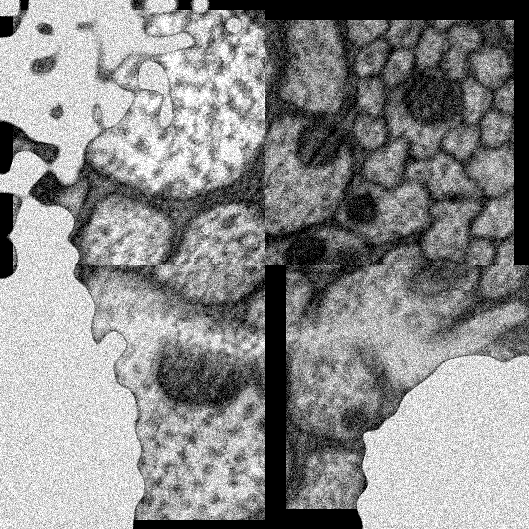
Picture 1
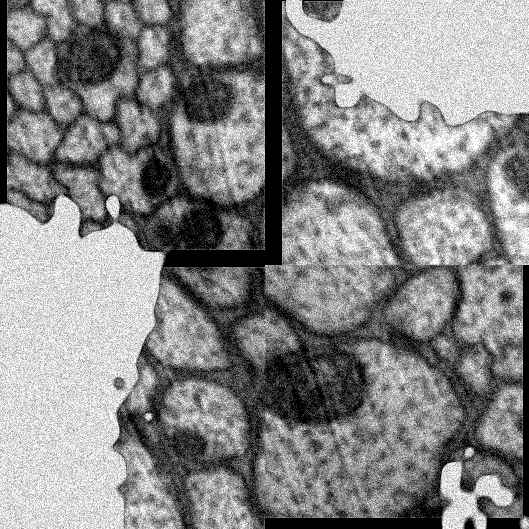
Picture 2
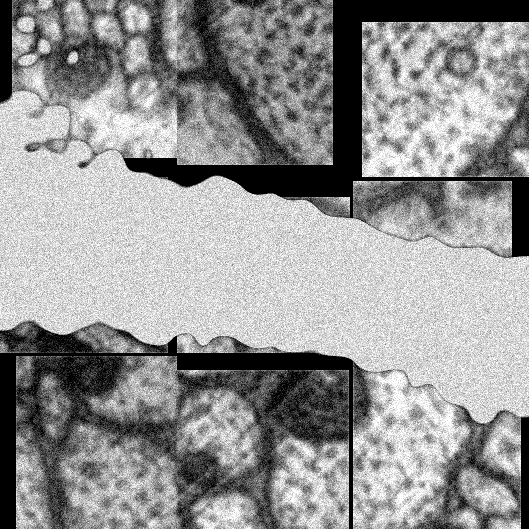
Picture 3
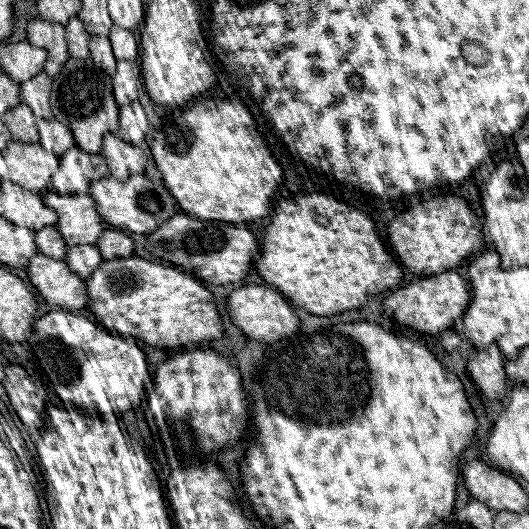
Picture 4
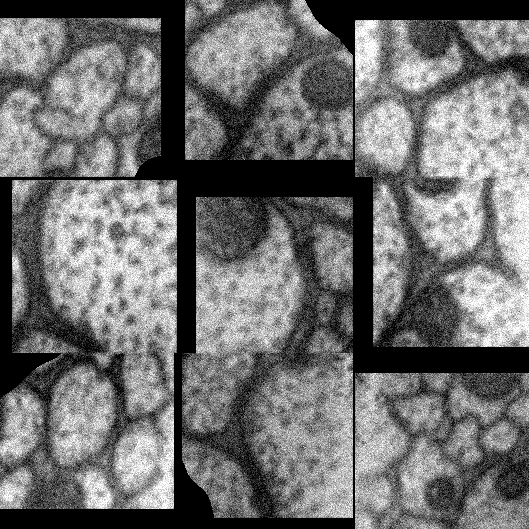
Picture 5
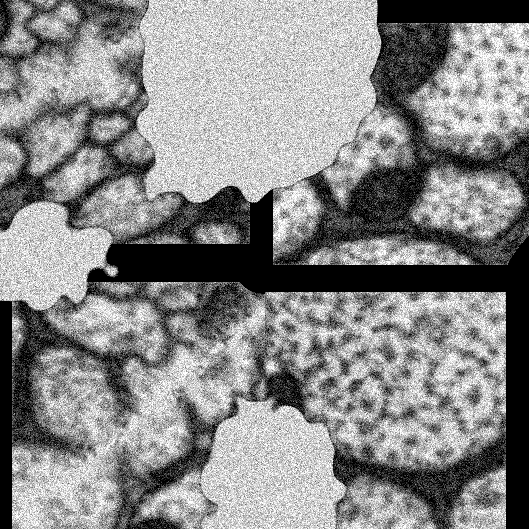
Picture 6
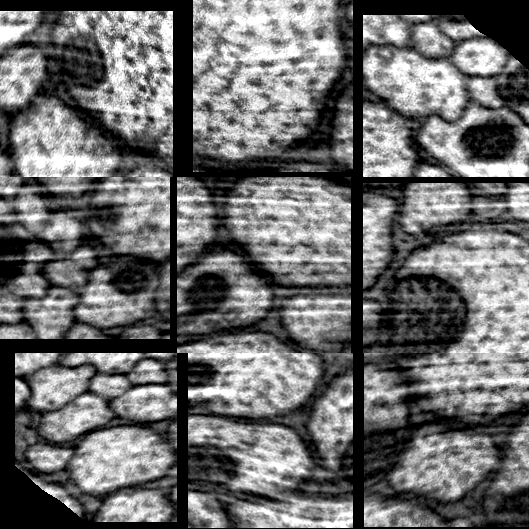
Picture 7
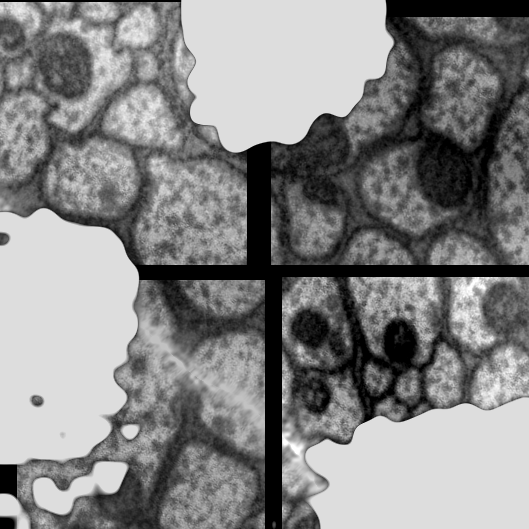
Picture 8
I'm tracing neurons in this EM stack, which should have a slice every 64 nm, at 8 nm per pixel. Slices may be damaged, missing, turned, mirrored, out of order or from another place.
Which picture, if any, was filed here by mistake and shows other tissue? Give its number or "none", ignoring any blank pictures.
none

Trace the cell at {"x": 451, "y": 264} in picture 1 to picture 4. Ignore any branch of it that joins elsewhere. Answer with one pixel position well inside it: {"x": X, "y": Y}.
{"x": 84, "y": 259}

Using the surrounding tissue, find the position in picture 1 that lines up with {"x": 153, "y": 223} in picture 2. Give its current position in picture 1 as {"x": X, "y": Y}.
{"x": 361, "y": 252}

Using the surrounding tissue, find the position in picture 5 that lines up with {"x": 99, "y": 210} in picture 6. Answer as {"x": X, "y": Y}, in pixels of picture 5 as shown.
{"x": 92, "y": 393}

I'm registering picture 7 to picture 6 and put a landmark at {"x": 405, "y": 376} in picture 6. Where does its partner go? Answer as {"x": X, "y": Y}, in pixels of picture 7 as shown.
{"x": 209, "y": 69}

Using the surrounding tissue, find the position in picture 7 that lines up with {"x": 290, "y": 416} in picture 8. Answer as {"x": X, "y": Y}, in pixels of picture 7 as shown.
{"x": 113, "y": 256}

